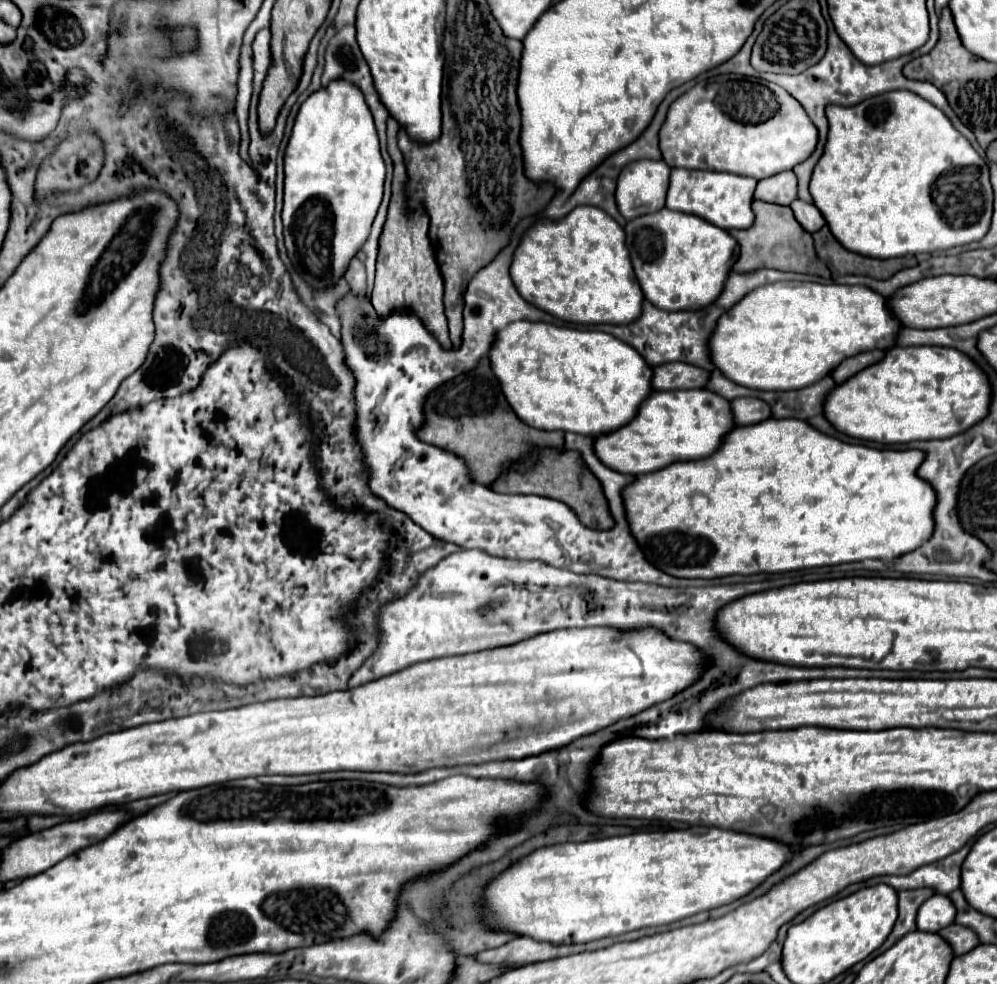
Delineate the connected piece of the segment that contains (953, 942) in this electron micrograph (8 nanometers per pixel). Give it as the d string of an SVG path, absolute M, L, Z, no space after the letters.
M950 924L938 932L942 938L950 942L950 948L954 950L954 956L962 956L964 952L972 950L978 944L978 936L972 930L966 930L964 926Z

